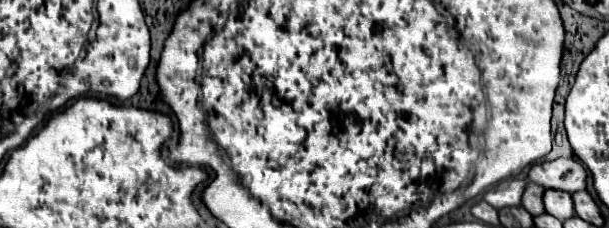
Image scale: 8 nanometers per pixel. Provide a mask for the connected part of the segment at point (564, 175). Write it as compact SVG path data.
M577 159L541 161L531 167L529 181L547 189L575 193L587 187L587 169Z

